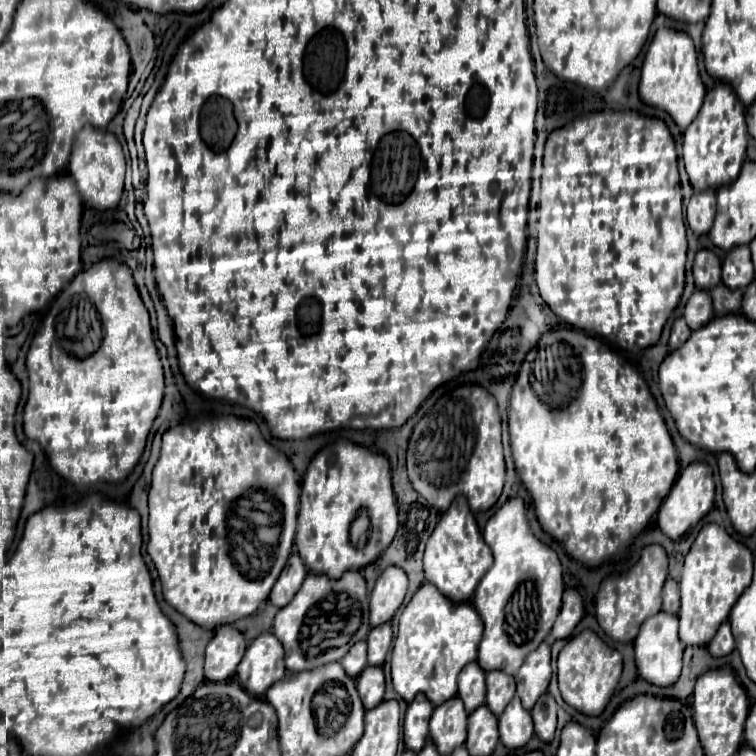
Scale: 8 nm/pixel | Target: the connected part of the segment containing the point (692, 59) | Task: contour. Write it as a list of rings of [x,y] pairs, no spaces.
[[[660,28],[654,34],[654,40],[648,46],[642,64],[642,80],[640,80],[640,100],[648,106],[660,108],[672,116],[680,130],[686,130],[690,122],[696,118],[706,88],[700,78],[698,58],[692,44],[692,38],[686,32],[676,32],[670,28]]]

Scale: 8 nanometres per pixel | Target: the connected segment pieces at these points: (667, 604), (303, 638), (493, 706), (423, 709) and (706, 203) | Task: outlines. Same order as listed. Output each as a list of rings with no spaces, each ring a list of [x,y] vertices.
[[[668,578],[662,590],[662,610],[668,614],[678,614],[680,610],[680,588],[678,582]]]
[[[348,570],[340,580],[308,574],[294,600],[274,616],[272,632],[284,646],[286,668],[292,674],[340,660],[354,642],[366,640],[370,632],[366,580],[358,570]]]
[[[492,670],[486,674],[486,706],[494,716],[502,714],[508,702],[514,698],[516,682],[502,670]]]
[[[418,694],[404,716],[404,744],[412,752],[420,752],[428,742],[428,722],[434,706],[424,694]]]
[[[714,190],[696,192],[690,198],[686,220],[688,220],[688,226],[692,228],[692,232],[696,236],[702,236],[702,234],[710,232],[710,226],[714,222],[714,214],[716,214],[716,194],[714,194]]]

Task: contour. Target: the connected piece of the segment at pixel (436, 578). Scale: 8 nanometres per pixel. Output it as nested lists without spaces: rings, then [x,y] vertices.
[[[458,496],[452,502],[452,506],[442,514],[438,526],[434,528],[426,544],[426,552],[424,552],[426,580],[434,584],[454,604],[460,604],[472,598],[480,578],[486,574],[490,566],[492,566],[492,552],[478,530],[468,500],[464,496]]]

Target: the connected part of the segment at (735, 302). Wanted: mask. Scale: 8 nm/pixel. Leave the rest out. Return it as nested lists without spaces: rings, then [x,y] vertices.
[[[718,284],[714,290],[710,290],[710,296],[714,300],[714,314],[738,314],[742,304],[742,290],[730,290],[724,284]]]

